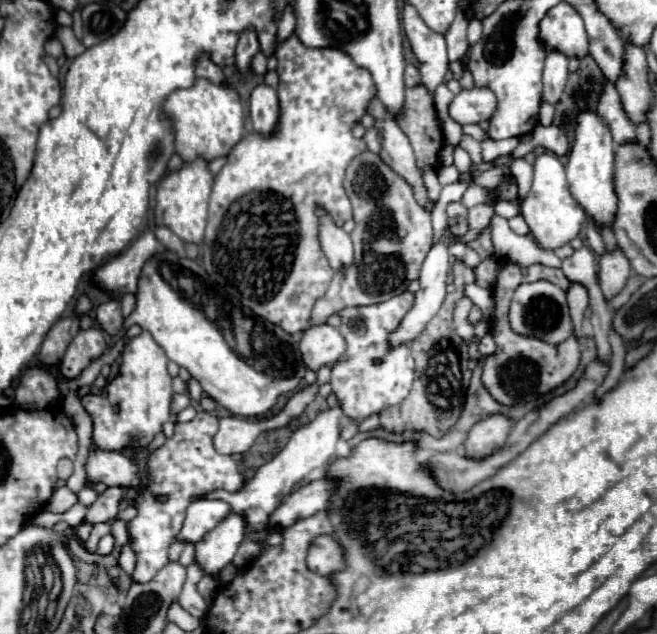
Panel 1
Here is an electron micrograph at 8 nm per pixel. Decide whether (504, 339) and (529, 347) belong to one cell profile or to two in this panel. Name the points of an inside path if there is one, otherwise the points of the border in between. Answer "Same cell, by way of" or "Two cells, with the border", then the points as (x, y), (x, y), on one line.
Same cell, by way of (517, 338)

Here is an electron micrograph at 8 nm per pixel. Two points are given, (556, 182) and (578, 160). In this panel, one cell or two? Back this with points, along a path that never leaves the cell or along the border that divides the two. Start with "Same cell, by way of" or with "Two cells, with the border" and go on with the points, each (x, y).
Two cells, with the border (565, 164), (570, 194), (574, 197), (574, 200), (578, 202), (578, 204), (582, 207), (582, 210), (584, 210), (584, 214), (586, 214), (588, 221)

